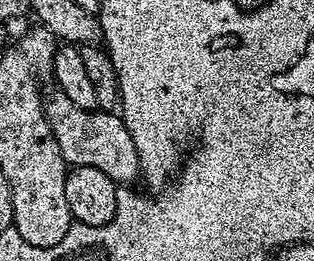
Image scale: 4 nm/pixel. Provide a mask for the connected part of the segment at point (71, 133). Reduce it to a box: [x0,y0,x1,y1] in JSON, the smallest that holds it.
[44,91,141,183]

